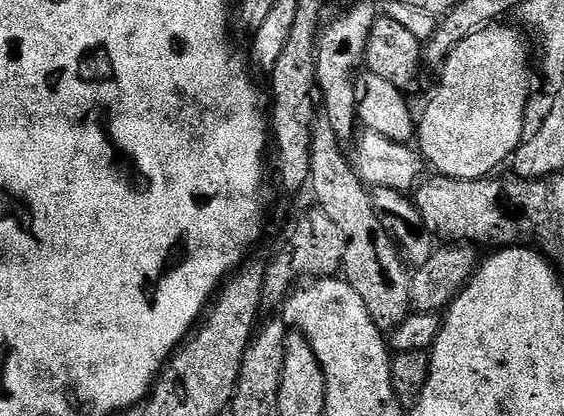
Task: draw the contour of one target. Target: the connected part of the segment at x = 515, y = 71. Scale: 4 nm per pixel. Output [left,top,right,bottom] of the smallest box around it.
[417,23,527,181]

